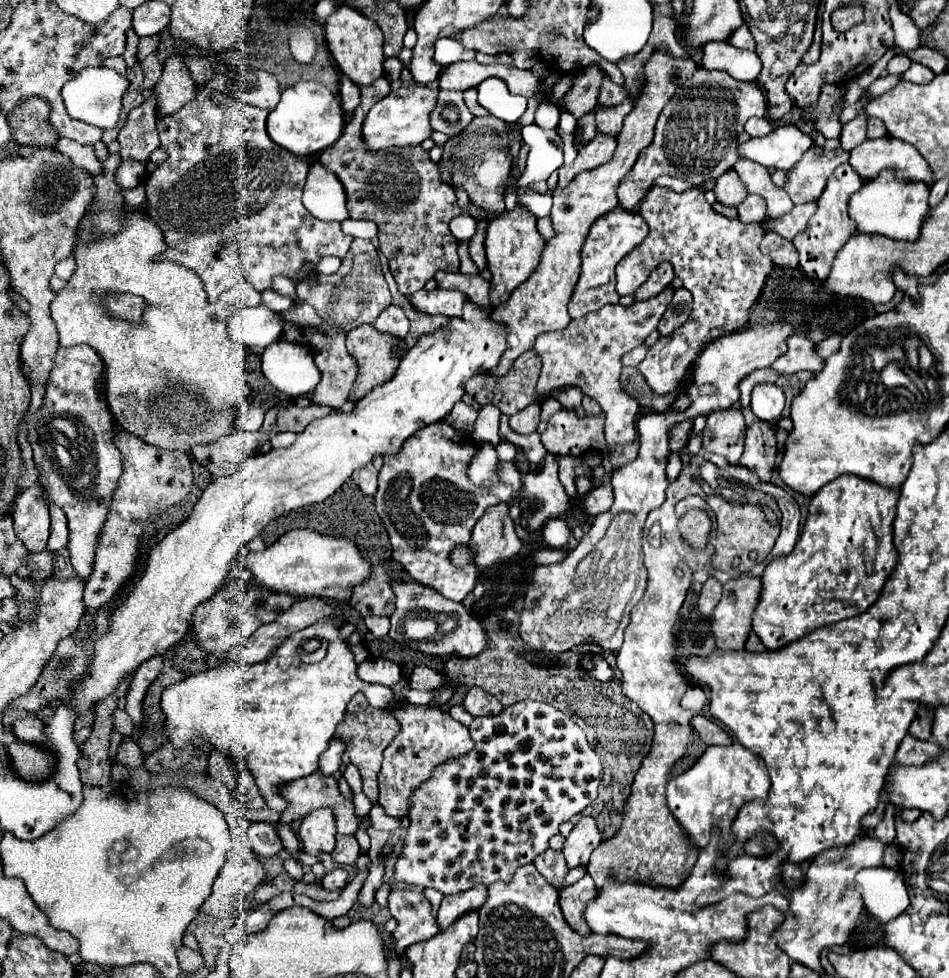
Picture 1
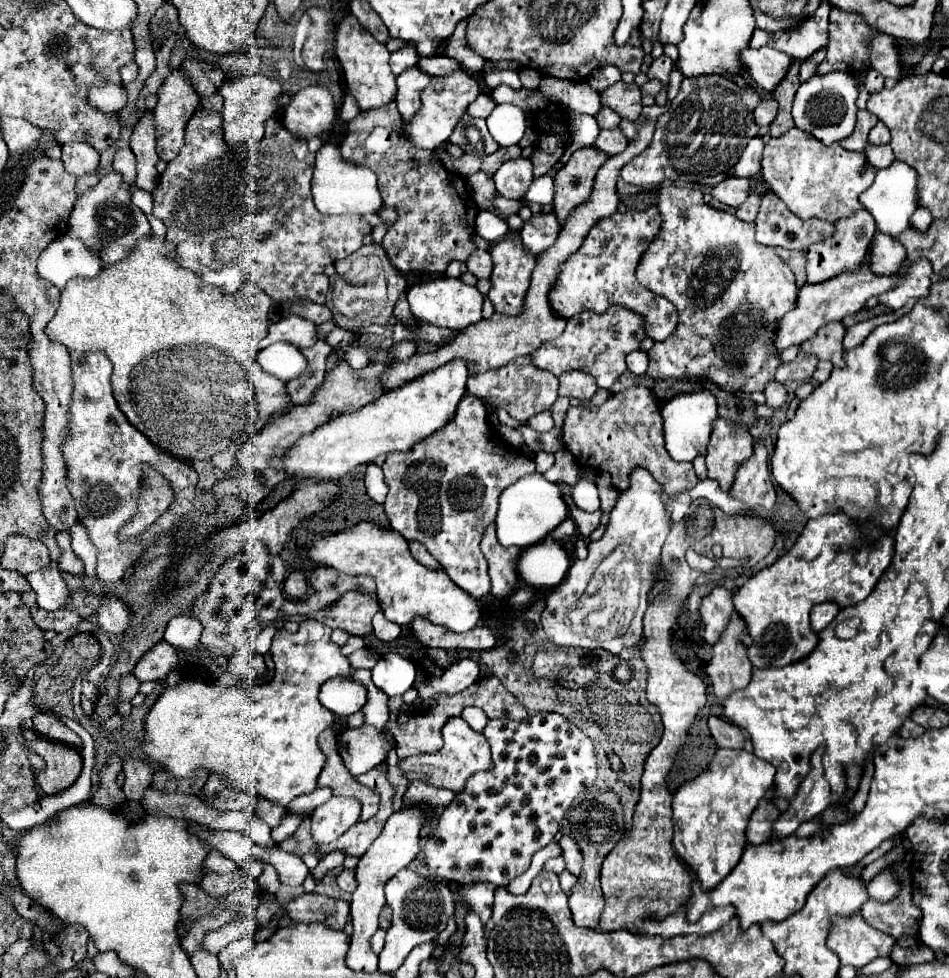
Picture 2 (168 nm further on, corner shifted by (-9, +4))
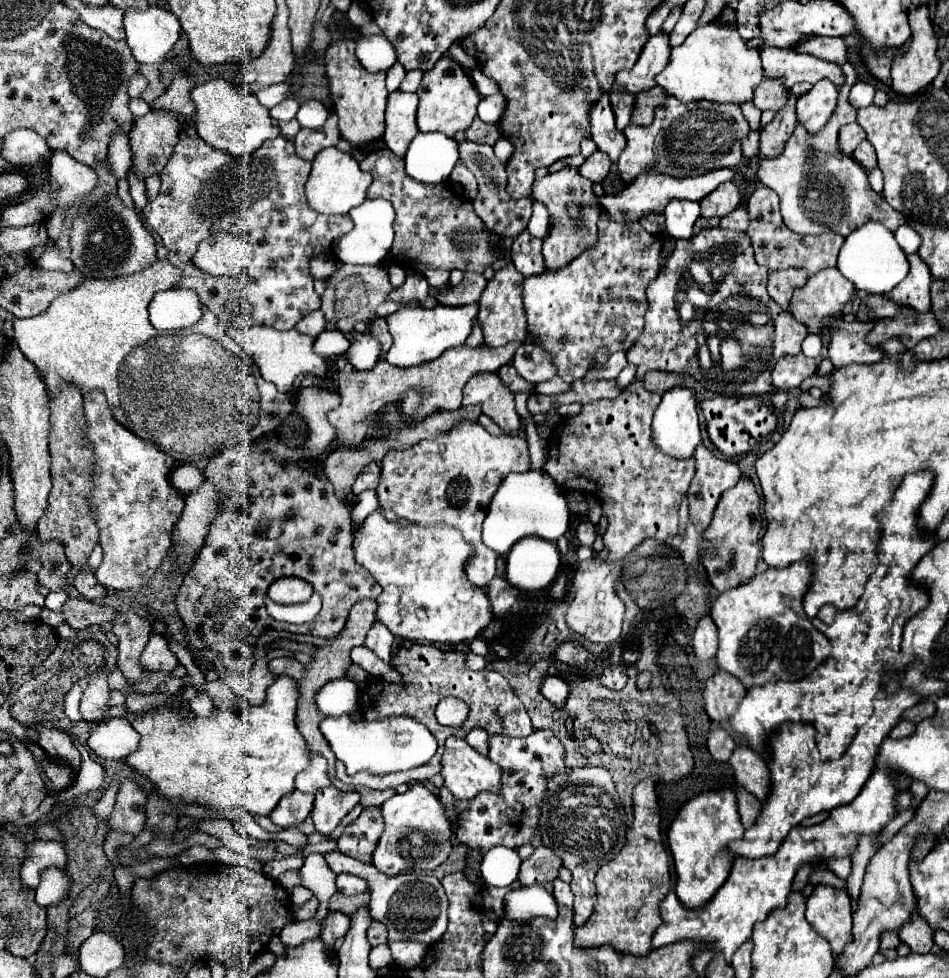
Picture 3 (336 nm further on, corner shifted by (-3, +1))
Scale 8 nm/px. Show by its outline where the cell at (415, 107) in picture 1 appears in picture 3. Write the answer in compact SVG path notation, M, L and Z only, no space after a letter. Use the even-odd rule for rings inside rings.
M444 55L430 71L424 73L422 83L420 83L416 93L420 99L418 101L418 113L416 113L418 129L422 133L440 131L448 137L454 137L458 131L466 131L466 127L470 127L470 123L476 117L476 107L482 99L470 73L464 71L460 67L460 63L456 63L448 55Z

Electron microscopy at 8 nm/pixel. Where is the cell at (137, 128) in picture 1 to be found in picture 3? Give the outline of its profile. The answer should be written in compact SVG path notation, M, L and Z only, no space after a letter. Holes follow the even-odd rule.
M132 171L128 173L128 183L130 183L130 193L132 193L132 199L134 199L134 205L136 209L144 209L146 205L146 187L144 187L144 181L138 179Z

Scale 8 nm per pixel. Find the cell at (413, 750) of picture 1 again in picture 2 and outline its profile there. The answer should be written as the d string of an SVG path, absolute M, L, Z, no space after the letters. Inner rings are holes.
M460 716L448 718L448 722L442 728L442 740L444 740L444 746L436 754L416 754L416 756L400 760L398 768L400 768L402 776L408 780L408 774L418 774L420 782L424 782L428 786L458 792L464 786L468 776L492 768L488 740L480 732L472 732L468 722L464 722Z

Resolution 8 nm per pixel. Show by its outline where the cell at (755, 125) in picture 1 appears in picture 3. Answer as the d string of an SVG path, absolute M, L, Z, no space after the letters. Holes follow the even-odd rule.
M764 77L754 89L754 105L760 111L766 111L766 109L780 111L786 105L788 97L790 97L790 91L786 89L784 79L768 79L768 77Z

